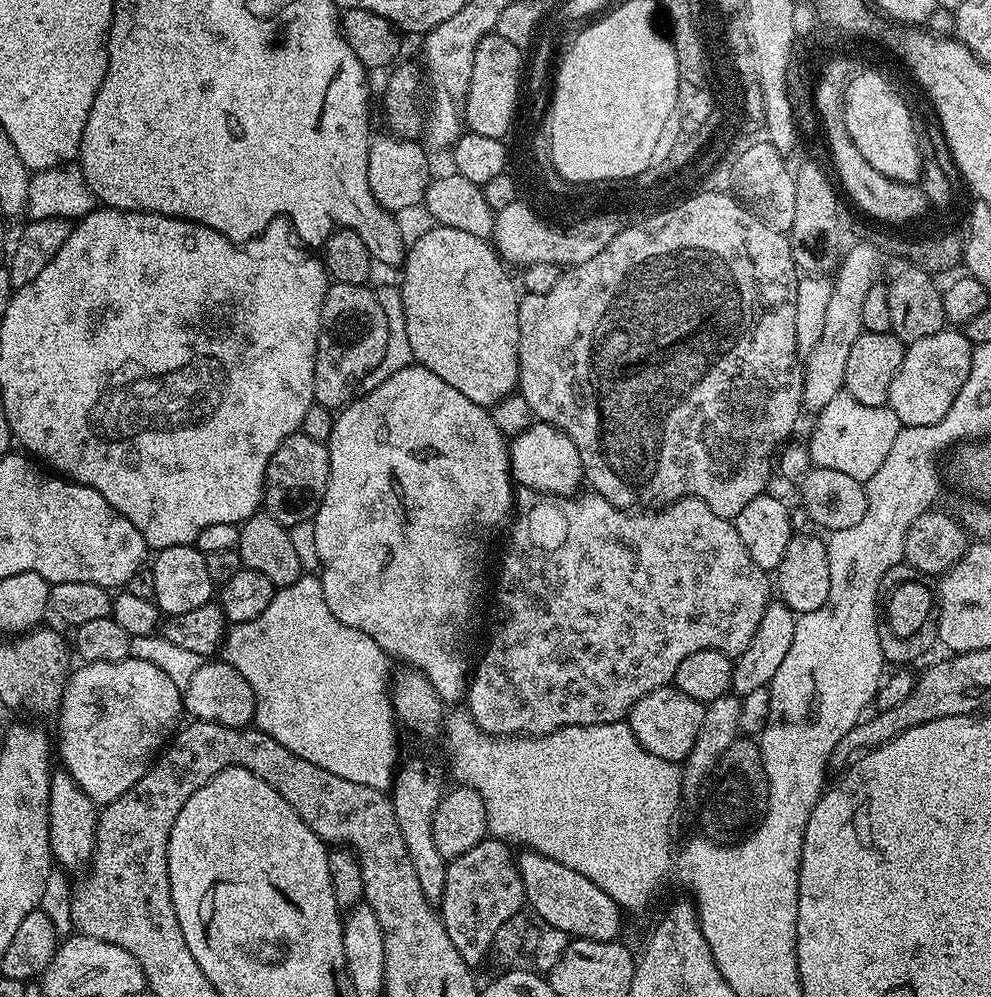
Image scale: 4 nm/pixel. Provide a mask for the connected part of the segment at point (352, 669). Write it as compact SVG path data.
M305 574L298 578L298 582L285 588L277 588L270 606L266 606L266 610L262 610L262 614L258 618L254 618L250 622L231 625L224 634L222 659L230 666L234 666L234 670L238 670L238 674L242 674L242 678L246 678L246 682L250 682L250 690L254 690L256 699L254 724L261 732L270 734L270 738L274 738L274 742L282 742L282 746L286 746L286 750L294 750L294 754L298 754L298 758L306 758L310 762L322 766L322 770L330 770L330 774L338 774L338 778L346 778L346 782L354 782L358 786L370 786L379 792L391 789L394 773L398 768L398 759L396 760L398 721L390 695L390 667L388 668L390 658L381 650L378 642L374 642L374 638L370 638L370 634L362 634L362 630L354 630L354 626L346 626L346 622L338 622L338 618L334 618L334 614L330 614L330 606L326 606L326 594L324 587L320 585L319 575Z

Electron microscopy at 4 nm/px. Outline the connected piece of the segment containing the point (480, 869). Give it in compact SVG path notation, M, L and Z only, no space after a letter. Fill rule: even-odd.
M486 838L448 864L446 890L438 911L446 934L450 934L450 942L454 942L458 954L462 954L469 966L483 962L484 955L493 951L498 928L525 907L522 878L516 869L517 857L514 852L512 856L511 850L505 841Z

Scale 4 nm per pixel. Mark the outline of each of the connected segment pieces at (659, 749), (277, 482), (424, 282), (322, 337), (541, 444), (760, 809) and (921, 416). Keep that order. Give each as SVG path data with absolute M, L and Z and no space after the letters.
M665 686L638 698L629 710L626 723L638 738L638 742L650 754L658 754L658 758L666 758L671 764L685 761L694 747L694 738L701 729L705 705L690 694L686 694L675 686Z
M303 432L290 434L274 450L264 475L263 511L269 512L284 528L315 517L318 506L326 494L326 482L330 478L330 458L327 443L314 441Z
M432 226L416 241L411 241L402 265L404 277L398 280L402 308L405 310L407 337L415 363L438 374L442 382L450 382L458 394L466 394L470 402L491 409L502 398L513 395L520 383L518 366L517 285L508 277L509 269L499 252L488 240L474 238L466 230Z
M329 283L326 298L322 302L320 333L314 362L314 401L331 410L339 410L357 395L360 383L374 371L386 352L389 327L385 312L378 306L378 298L371 287L362 284Z
M533 422L526 430L522 430L522 434L511 437L510 459L512 479L520 488L532 488L535 492L550 496L570 496L579 493L585 483L578 446L574 446L566 433L552 424Z
M752 738L735 739L722 754L698 798L699 831L708 839L716 844L738 844L752 835L752 831L764 821L768 809L768 776L764 773L759 743Z
M960 330L930 334L930 338L918 338L918 342L905 347L902 366L898 366L894 382L890 382L887 403L887 407L898 414L903 427L925 428L946 418L946 410L954 406L954 398L958 398L958 390L962 390L966 374L970 374L973 347Z

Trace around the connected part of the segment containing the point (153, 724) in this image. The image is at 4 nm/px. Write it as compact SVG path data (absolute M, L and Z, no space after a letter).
M119 660L118 662L87 662L79 665L81 668L71 673L68 677L68 685L64 687L64 699L61 700L58 709L58 717L60 716L60 748L58 744L58 760L62 763L63 771L70 774L70 778L74 778L74 782L78 782L78 786L86 793L88 797L97 806L103 806L114 802L114 798L122 798L122 794L126 794L126 790L130 790L130 786L134 786L152 767L158 753L167 745L170 737L177 731L178 723L176 719L182 716L182 689L174 682L170 682L170 678L166 678L166 674L162 674L162 670L158 670L158 666L154 666L154 662L142 662L141 660Z

